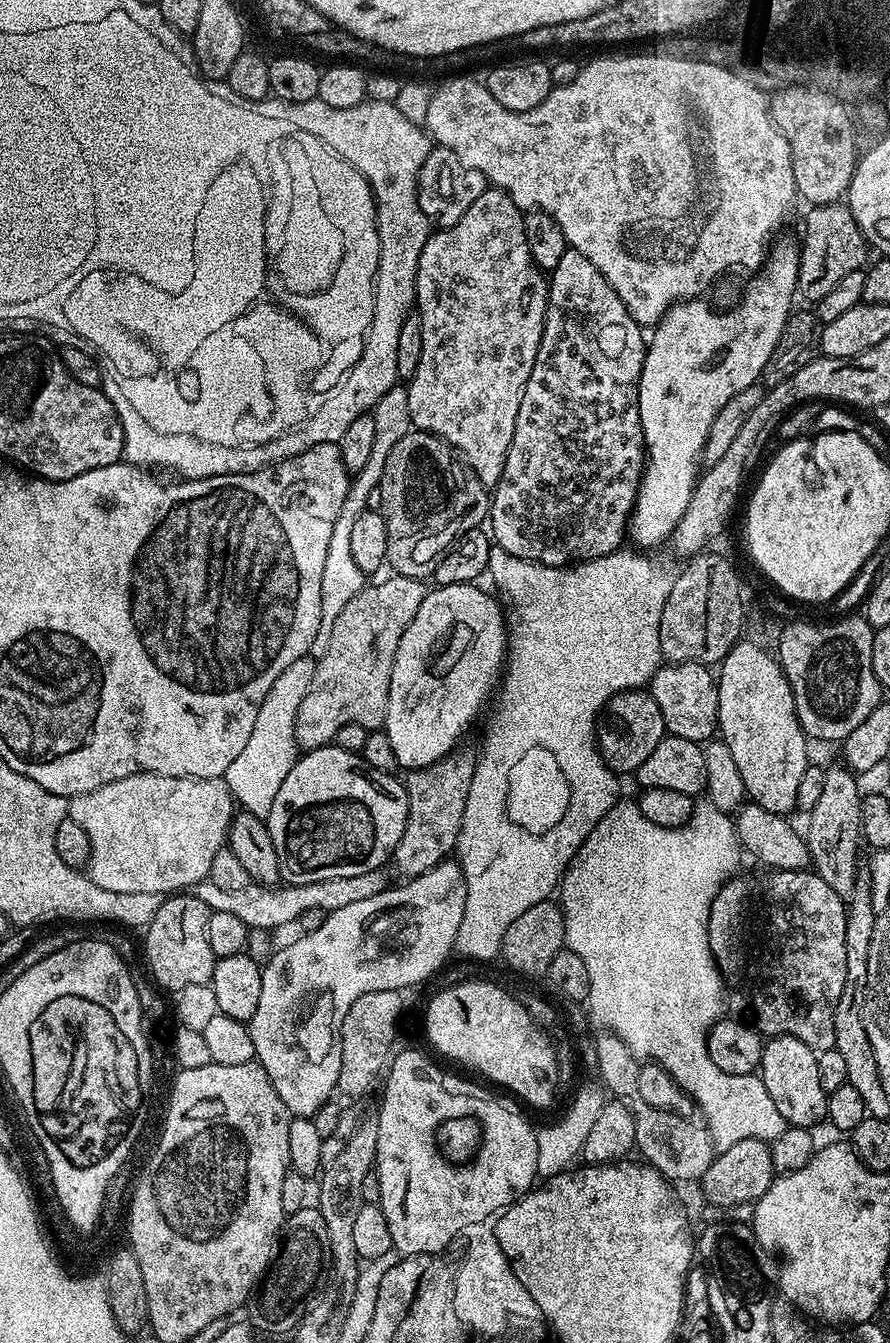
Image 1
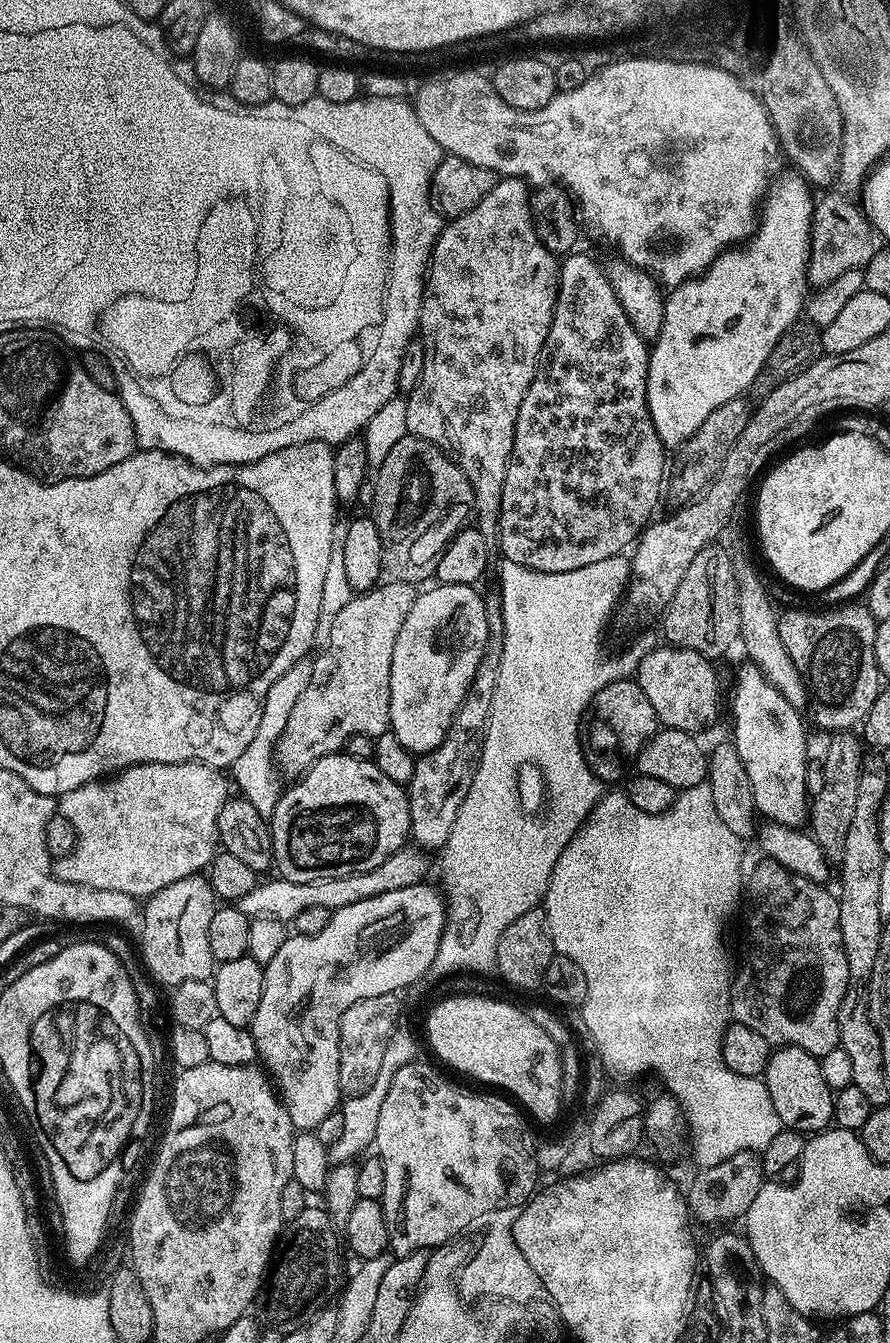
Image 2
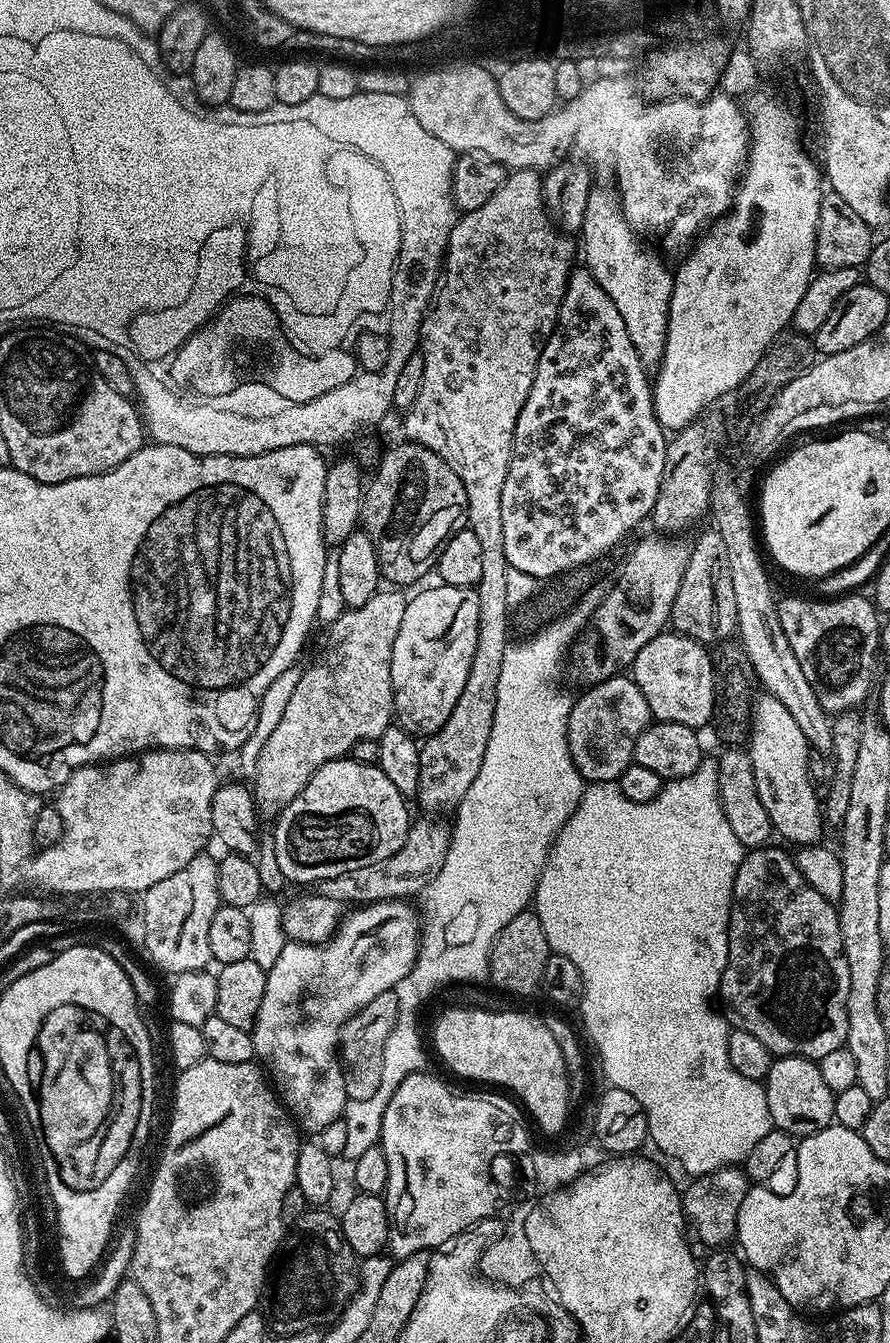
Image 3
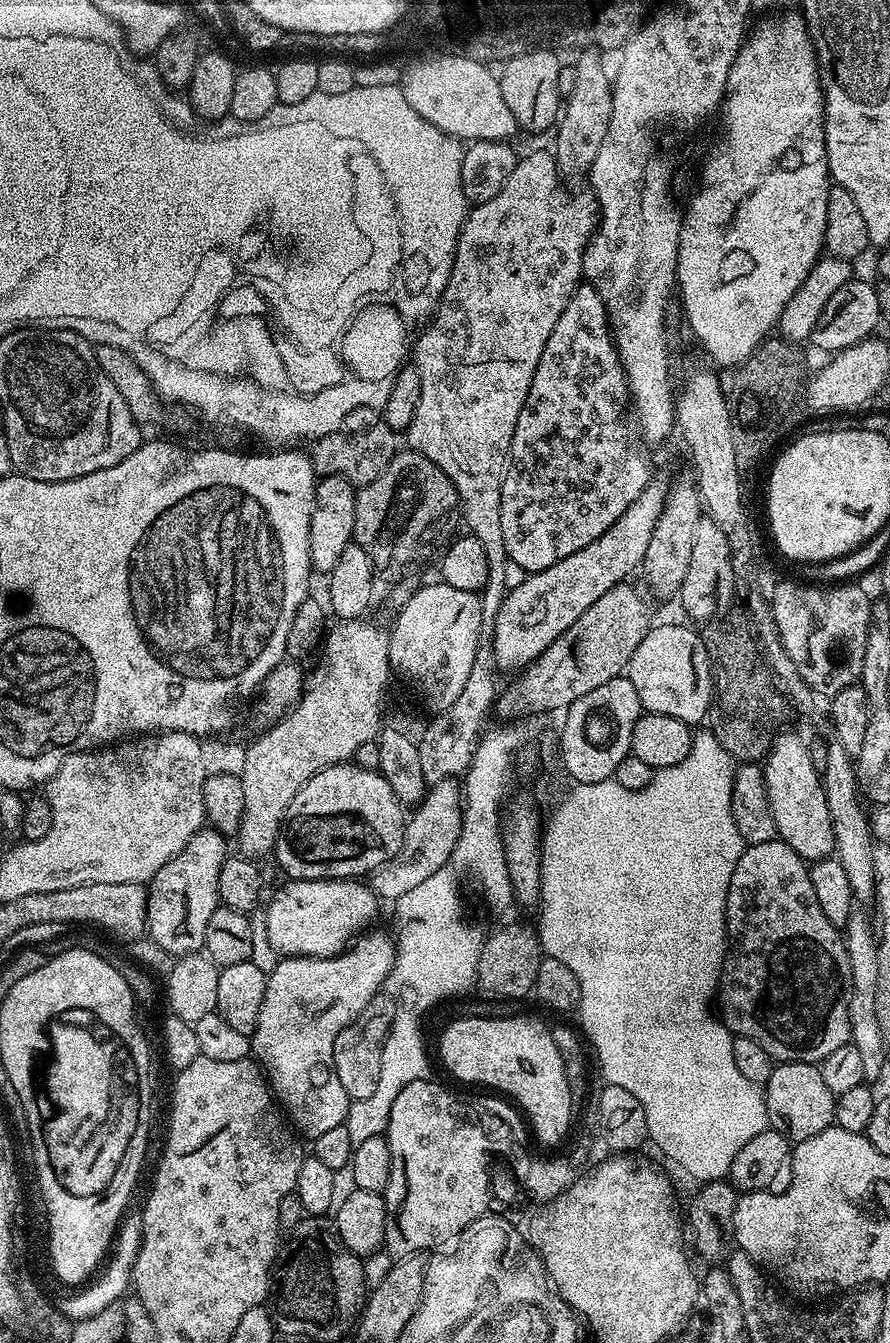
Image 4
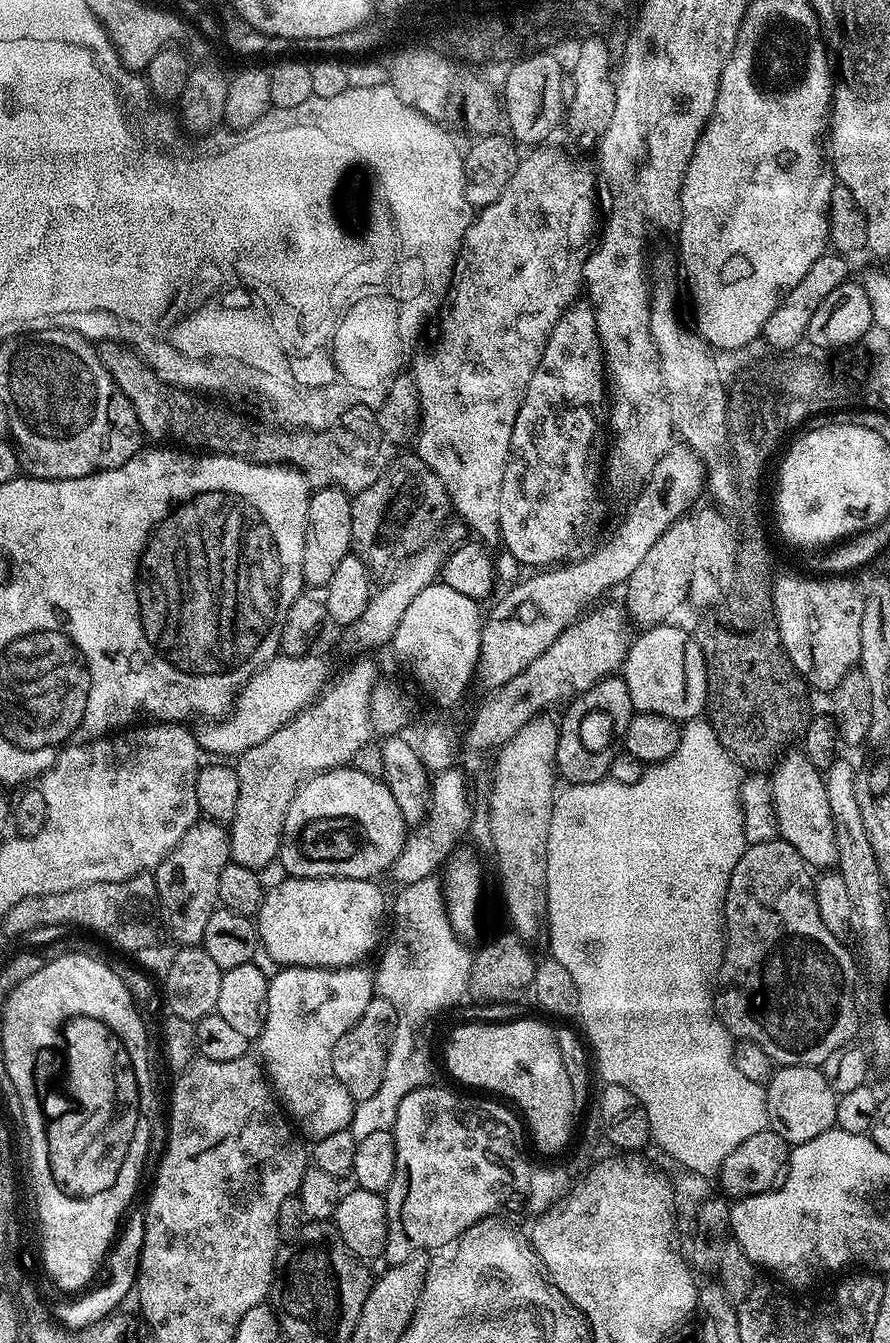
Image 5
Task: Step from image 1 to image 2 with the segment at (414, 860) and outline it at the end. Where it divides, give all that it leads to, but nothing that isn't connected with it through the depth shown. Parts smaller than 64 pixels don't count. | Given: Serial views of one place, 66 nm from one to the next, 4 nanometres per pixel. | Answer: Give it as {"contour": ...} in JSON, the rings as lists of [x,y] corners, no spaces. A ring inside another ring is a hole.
{"contour":[[[492,594],[492,597],[489,595],[484,605],[488,619],[488,650],[478,666],[478,674],[474,674],[474,682],[462,706],[458,708],[458,714],[454,716],[454,722],[446,738],[442,738],[442,746],[438,746],[432,752],[423,753],[416,760],[414,774],[406,785],[410,810],[410,840],[421,850],[443,849],[444,843],[450,838],[454,818],[458,818],[462,798],[466,798],[466,790],[470,790],[470,782],[474,782],[474,774],[478,770],[484,745],[484,732],[488,728],[490,698],[494,698],[494,682],[498,682],[500,637],[504,635],[499,595]]]}

